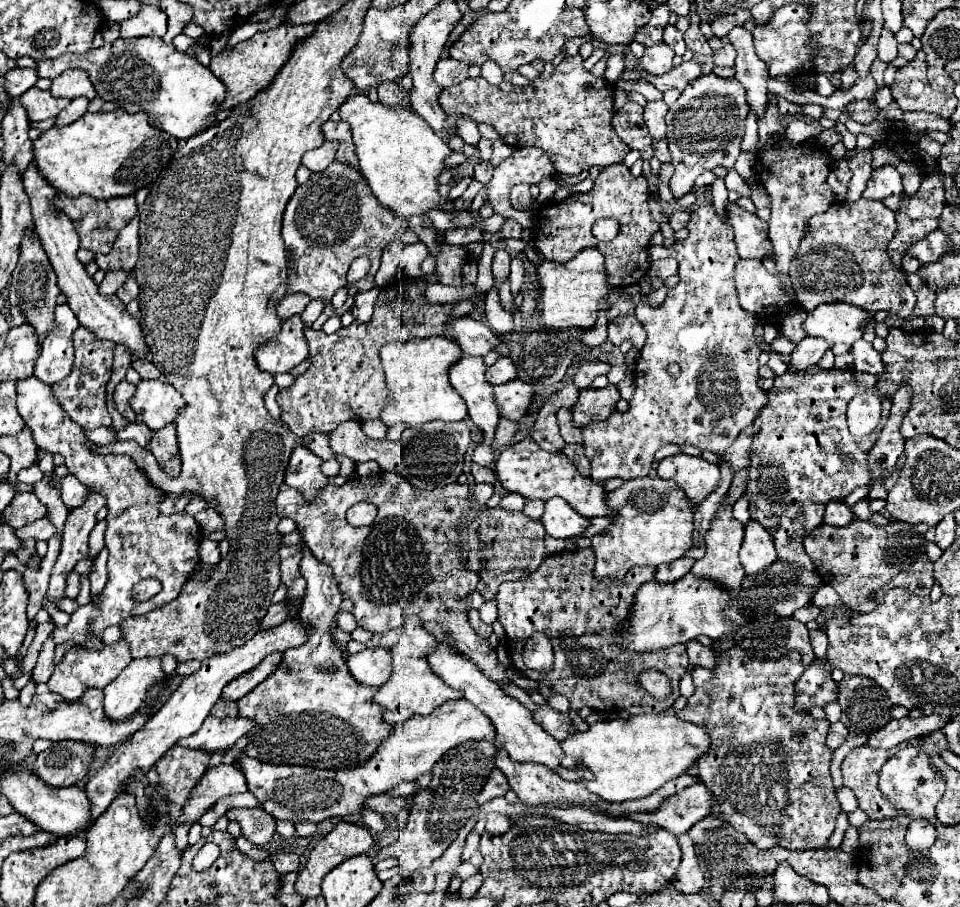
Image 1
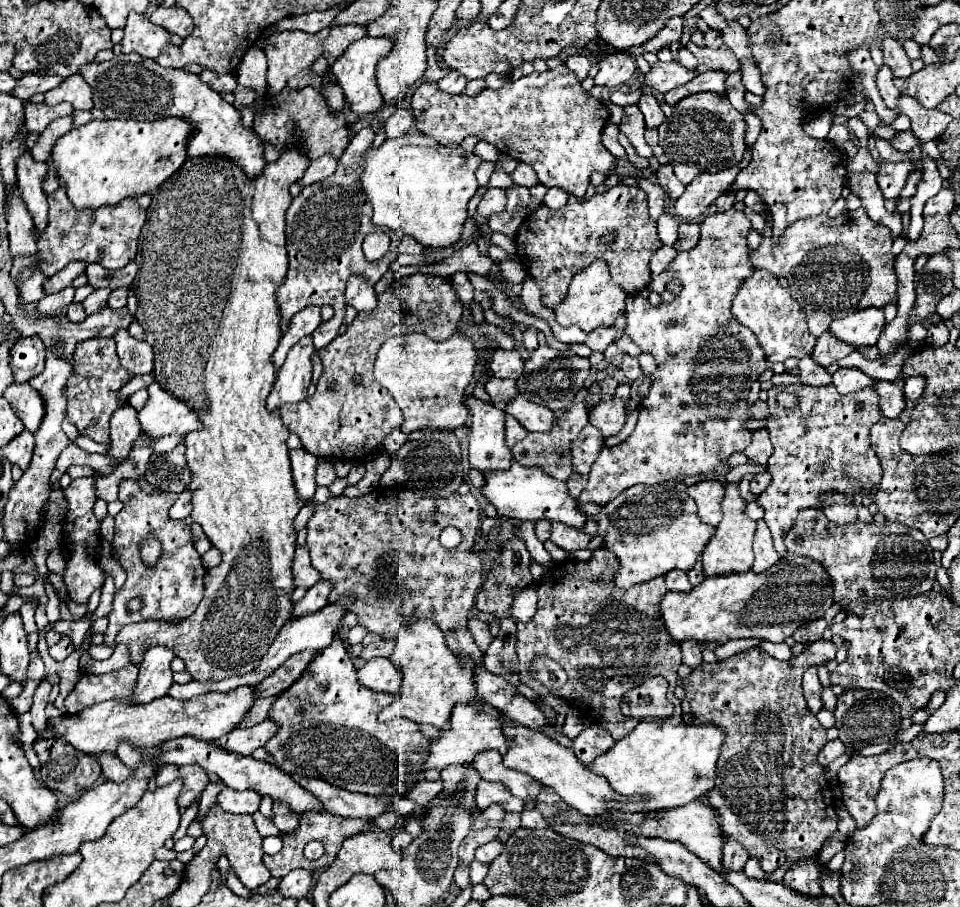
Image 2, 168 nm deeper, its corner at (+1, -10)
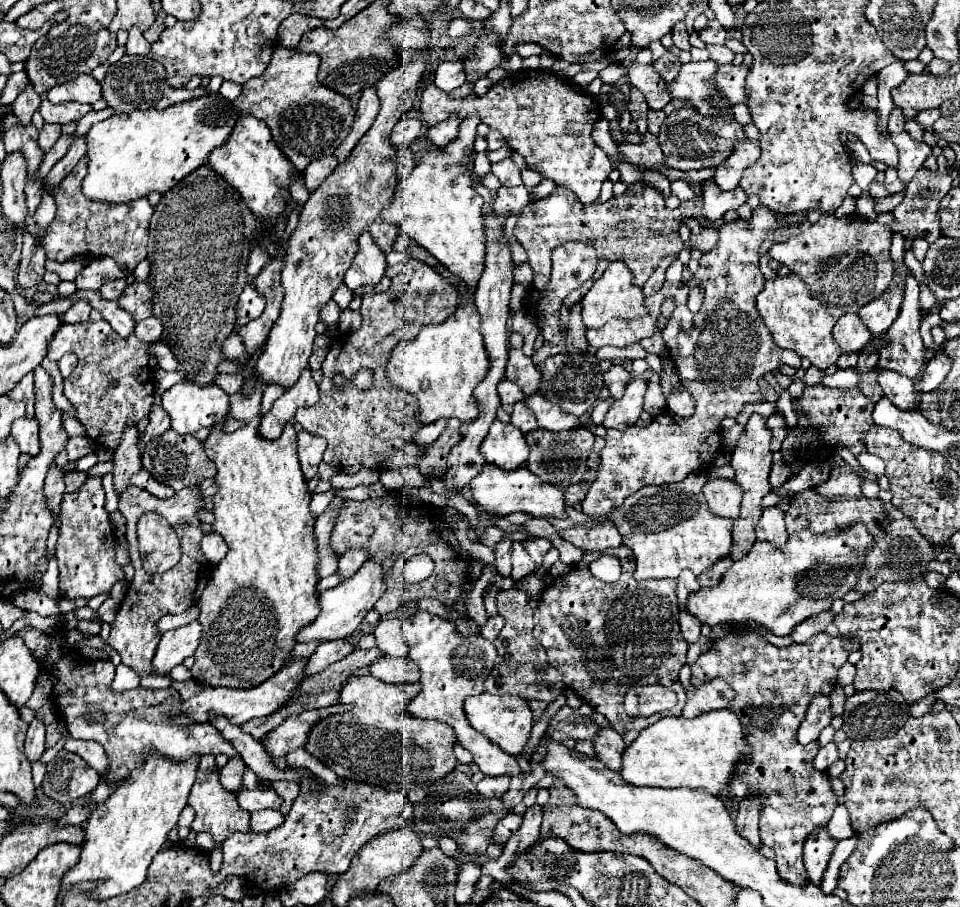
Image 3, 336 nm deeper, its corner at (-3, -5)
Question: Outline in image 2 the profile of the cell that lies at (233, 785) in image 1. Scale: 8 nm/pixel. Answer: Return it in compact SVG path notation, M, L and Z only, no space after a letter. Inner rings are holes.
M224 787L218 793L216 803L228 813L248 813L248 815L252 815L254 811L258 811L260 795L256 795L254 791L234 791L230 787Z

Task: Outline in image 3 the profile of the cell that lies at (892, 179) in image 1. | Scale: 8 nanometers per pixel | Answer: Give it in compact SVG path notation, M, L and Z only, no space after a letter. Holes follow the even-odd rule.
M894 108L892 118L888 122L888 132L890 132L892 142L898 148L898 156L900 156L898 178L902 182L910 182L914 178L916 170L920 170L924 160L932 154L932 146L910 138L910 134L904 130L904 116L896 108Z

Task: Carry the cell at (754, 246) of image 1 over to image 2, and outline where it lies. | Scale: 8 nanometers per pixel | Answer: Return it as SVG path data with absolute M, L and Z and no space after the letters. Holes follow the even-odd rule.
M860 207L856 211L848 211L838 217L822 215L822 217L800 219L786 229L784 241L776 243L772 239L762 239L762 243L756 249L748 251L748 261L752 263L752 269L766 269L776 277L788 279L790 283L788 289L806 315L810 335L820 337L828 329L828 323L834 319L840 319L844 315L868 307L884 309L888 303L896 305L898 293L896 293L892 243L894 239L890 237L890 229L886 225L872 221L868 213Z

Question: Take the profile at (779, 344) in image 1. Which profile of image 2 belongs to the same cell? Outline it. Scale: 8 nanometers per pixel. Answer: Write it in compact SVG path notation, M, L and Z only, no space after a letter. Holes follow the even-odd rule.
M754 271L748 279L744 279L744 283L738 287L734 295L732 313L742 325L754 331L758 343L762 345L766 357L772 363L778 363L778 361L784 363L790 357L802 359L810 355L812 347L816 345L816 339L808 333L800 305L796 303L796 299L790 297L788 289L778 285L778 277L774 277L768 271Z

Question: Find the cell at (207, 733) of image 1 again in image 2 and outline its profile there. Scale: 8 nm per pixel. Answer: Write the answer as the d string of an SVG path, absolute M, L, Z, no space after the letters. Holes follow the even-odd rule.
M270 719L248 727L248 729L232 729L226 735L222 735L220 739L214 741L216 747L222 747L226 751L232 753L240 753L240 755L252 755L252 751L256 751L258 747L264 747L264 743L278 731L276 723L272 723Z

